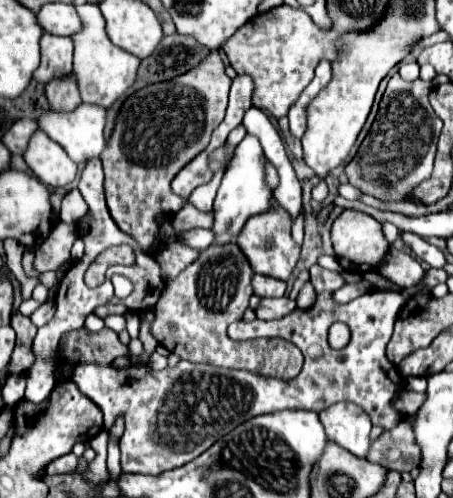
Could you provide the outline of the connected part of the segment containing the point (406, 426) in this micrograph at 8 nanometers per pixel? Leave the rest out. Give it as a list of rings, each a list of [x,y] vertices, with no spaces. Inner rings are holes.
[[[402,420],[394,430],[384,432],[372,446],[368,460],[378,462],[380,466],[388,470],[398,470],[398,472],[408,472],[414,466],[418,466],[422,454],[420,446],[416,442],[414,430],[412,430],[412,420]]]

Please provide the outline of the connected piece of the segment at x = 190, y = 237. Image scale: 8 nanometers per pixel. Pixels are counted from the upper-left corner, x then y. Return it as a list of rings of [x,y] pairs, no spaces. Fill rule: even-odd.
[[[194,228],[190,232],[184,232],[180,236],[180,242],[186,244],[186,246],[192,246],[192,248],[198,248],[198,250],[204,250],[206,246],[210,246],[214,242],[216,234],[212,230],[206,230],[206,228]]]

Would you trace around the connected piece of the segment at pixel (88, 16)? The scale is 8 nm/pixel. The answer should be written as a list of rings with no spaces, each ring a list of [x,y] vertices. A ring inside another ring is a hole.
[[[82,4],[76,6],[84,28],[72,36],[76,48],[74,48],[74,70],[78,78],[78,88],[82,102],[88,104],[100,104],[100,106],[112,106],[130,86],[136,82],[136,72],[140,66],[140,58],[124,52],[122,48],[116,48],[108,34],[106,34],[106,22],[96,4]]]

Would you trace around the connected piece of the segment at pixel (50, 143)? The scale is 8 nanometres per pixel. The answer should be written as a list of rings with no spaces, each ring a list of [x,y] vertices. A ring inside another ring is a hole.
[[[42,130],[34,132],[24,160],[46,186],[68,186],[78,174],[78,164]]]

